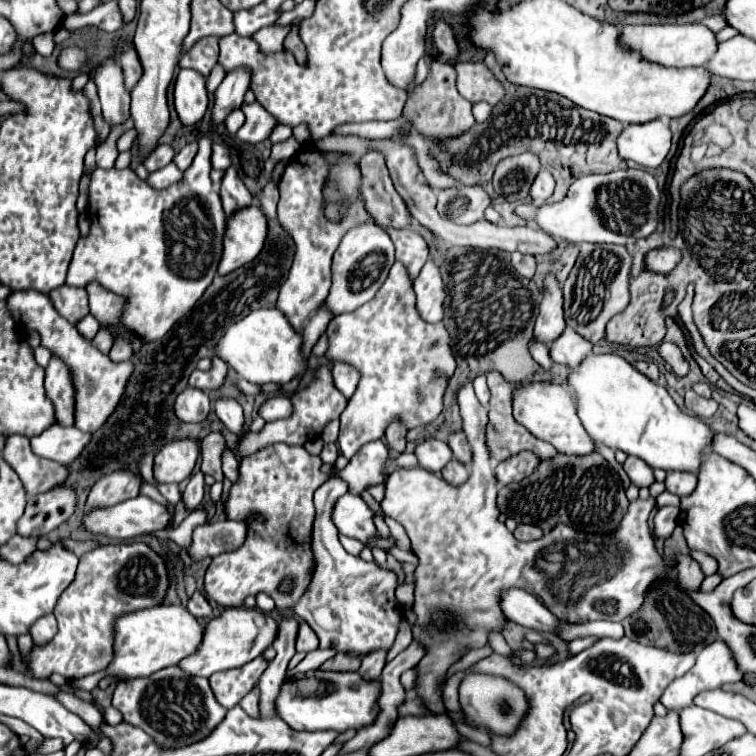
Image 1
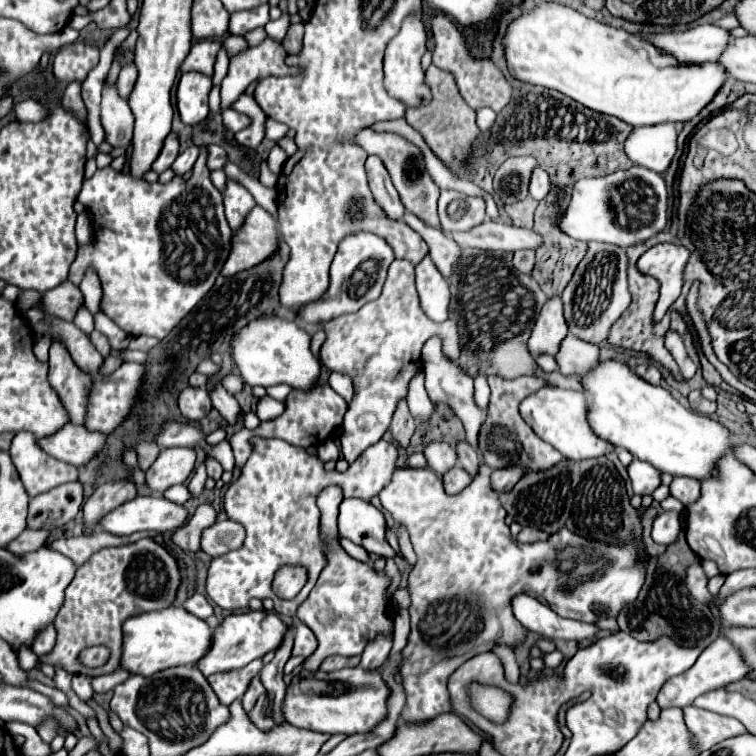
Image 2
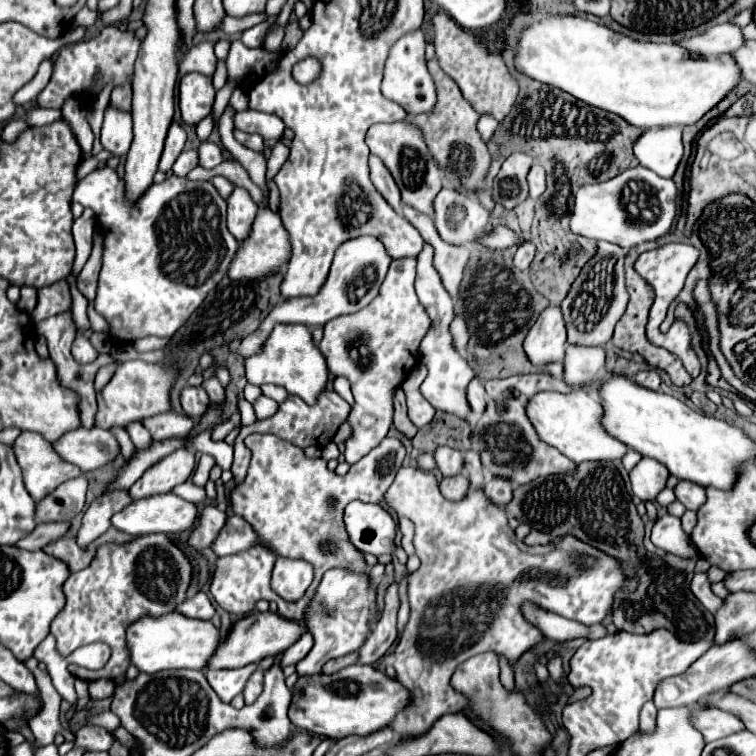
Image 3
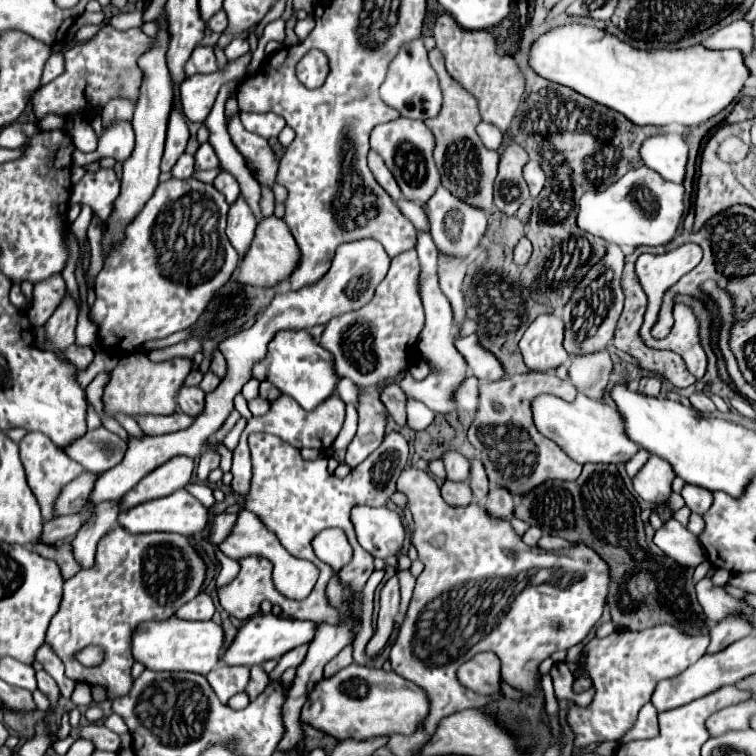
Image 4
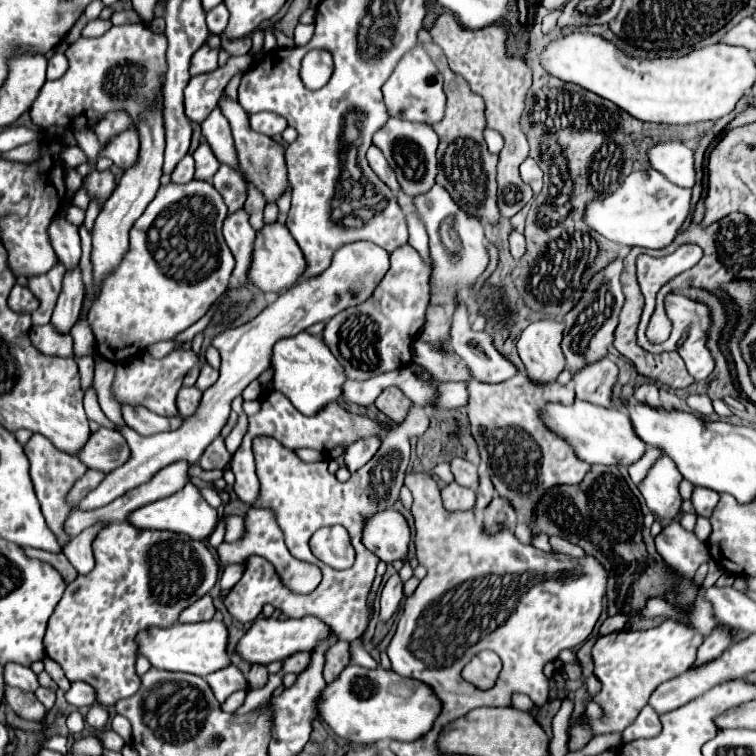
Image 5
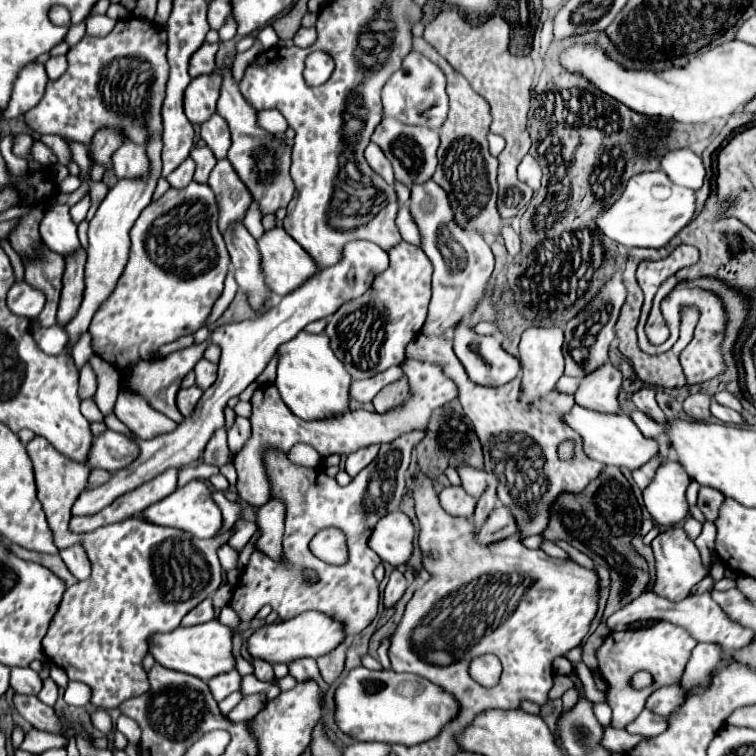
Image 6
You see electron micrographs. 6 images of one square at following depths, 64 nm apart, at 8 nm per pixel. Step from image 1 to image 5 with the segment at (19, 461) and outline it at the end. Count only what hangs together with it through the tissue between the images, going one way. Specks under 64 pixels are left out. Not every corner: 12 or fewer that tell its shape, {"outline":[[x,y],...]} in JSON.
{"outline":[[42,434],[24,444],[30,478],[58,542],[66,494],[88,468]]}

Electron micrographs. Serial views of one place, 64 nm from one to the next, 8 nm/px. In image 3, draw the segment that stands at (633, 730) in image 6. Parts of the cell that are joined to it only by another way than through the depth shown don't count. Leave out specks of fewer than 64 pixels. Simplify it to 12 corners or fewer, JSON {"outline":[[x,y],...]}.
{"outline":[[653,701],[640,712],[640,730],[654,730],[658,709]]}

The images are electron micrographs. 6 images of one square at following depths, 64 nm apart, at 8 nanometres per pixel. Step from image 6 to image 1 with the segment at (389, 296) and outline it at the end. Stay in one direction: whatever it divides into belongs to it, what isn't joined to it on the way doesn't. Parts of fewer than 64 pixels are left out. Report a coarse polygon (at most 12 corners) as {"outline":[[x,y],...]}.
{"outline":[[394,262],[376,296],[338,314],[328,362],[362,372],[340,416],[352,458],[394,420],[442,412],[450,336],[416,310]]}

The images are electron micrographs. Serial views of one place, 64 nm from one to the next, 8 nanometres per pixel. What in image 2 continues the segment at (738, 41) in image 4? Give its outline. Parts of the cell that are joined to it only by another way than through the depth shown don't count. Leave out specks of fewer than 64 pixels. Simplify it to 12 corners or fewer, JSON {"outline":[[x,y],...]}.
{"outline":[[724,28],[640,34],[680,64],[716,62],[730,42]]}

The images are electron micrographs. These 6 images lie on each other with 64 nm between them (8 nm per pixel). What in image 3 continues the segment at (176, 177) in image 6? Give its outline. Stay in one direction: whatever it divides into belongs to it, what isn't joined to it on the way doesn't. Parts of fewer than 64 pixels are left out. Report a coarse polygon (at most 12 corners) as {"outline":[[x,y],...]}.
{"outline":[[184,150],[172,166],[176,176],[186,176],[198,166],[198,150]]}

